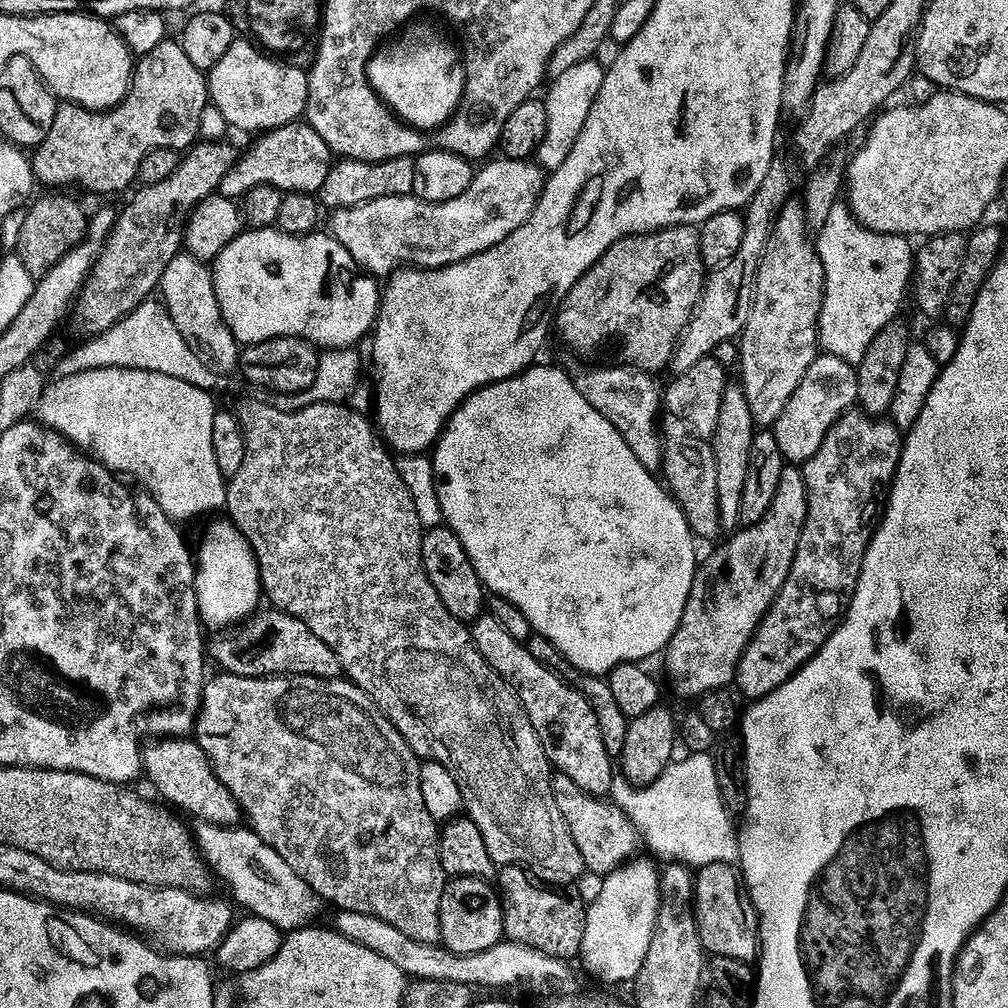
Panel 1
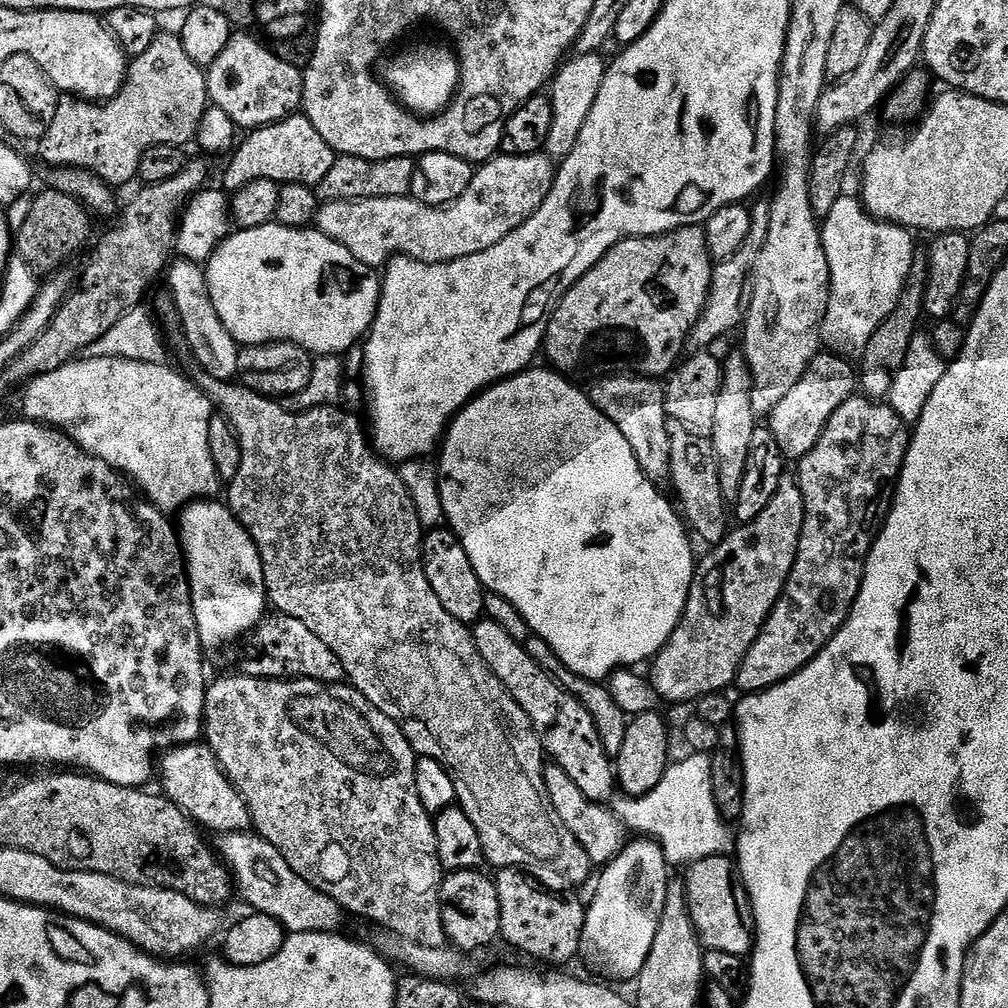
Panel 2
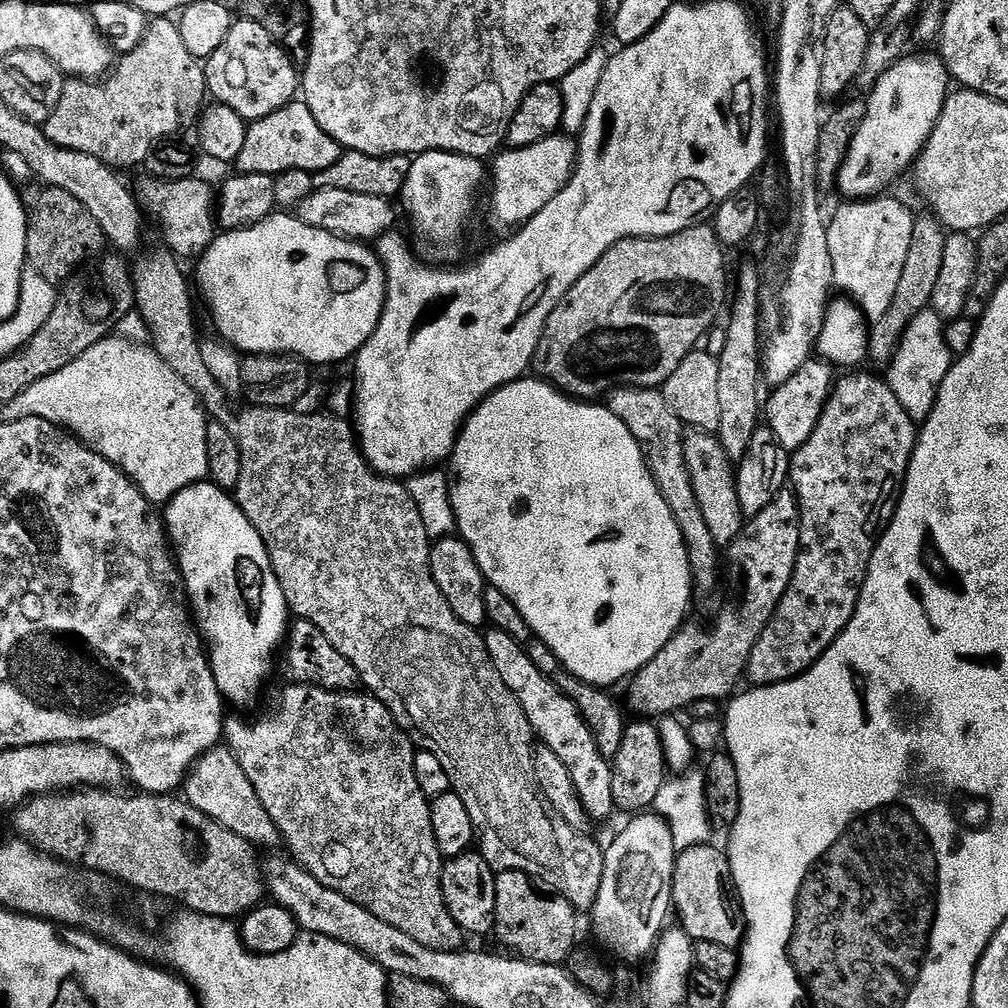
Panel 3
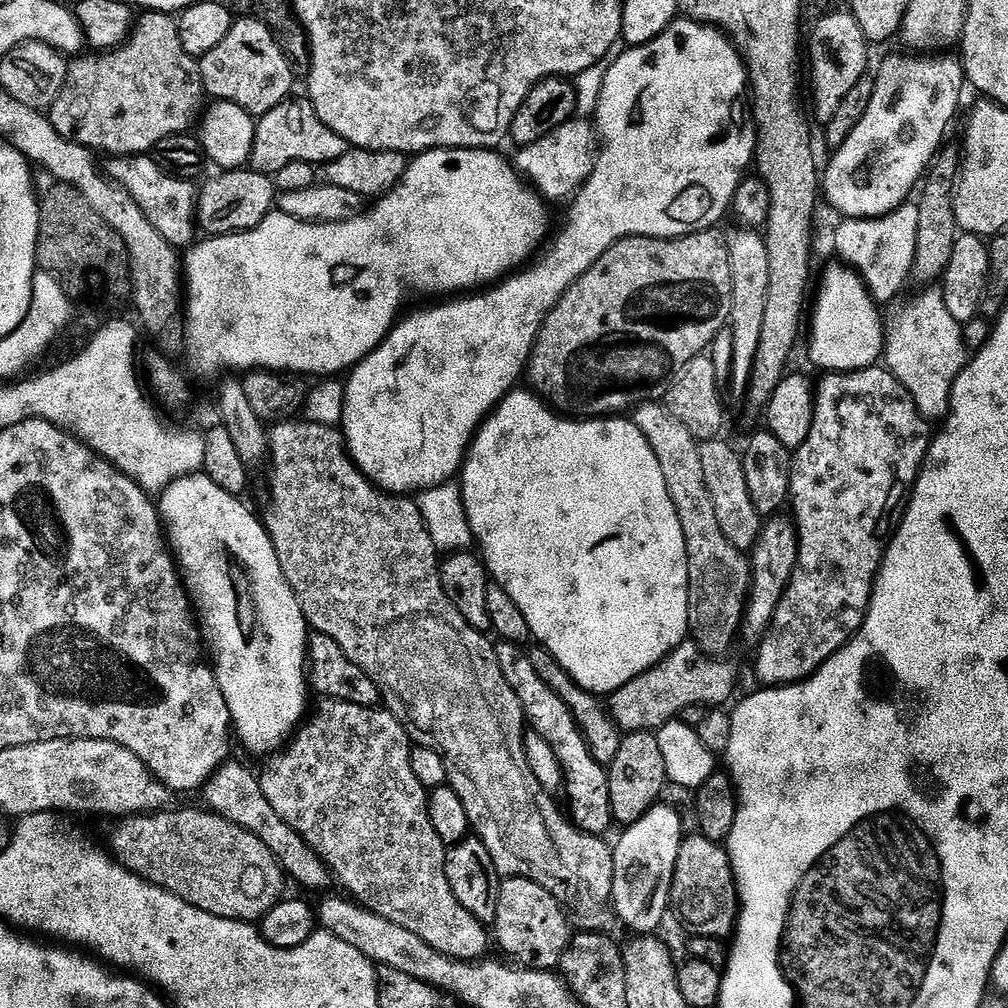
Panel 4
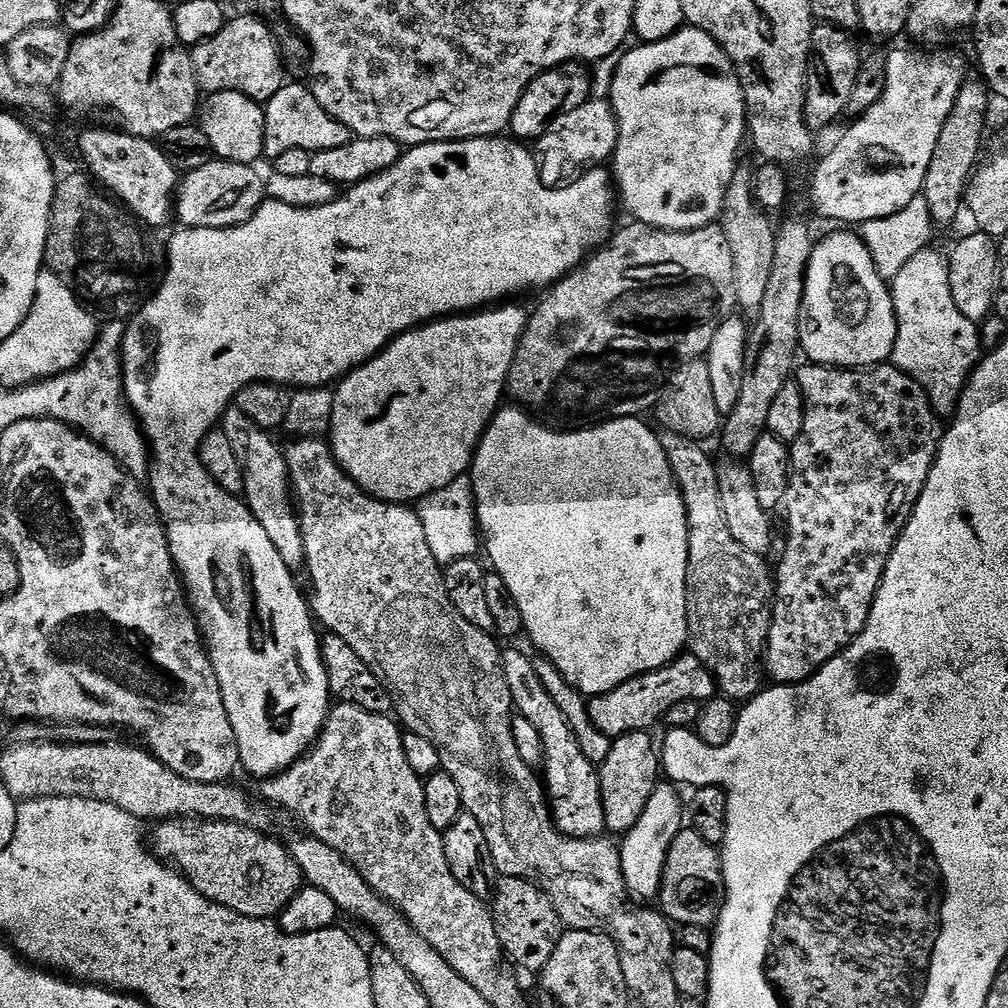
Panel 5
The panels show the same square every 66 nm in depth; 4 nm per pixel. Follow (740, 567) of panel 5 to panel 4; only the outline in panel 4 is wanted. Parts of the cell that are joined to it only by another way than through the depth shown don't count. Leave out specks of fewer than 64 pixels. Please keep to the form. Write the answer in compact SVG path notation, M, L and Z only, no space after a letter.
M652 403L635 405L630 419L638 426L638 430L642 430L646 442L650 442L658 458L658 466L662 466L662 478L666 478L666 490L670 490L674 510L678 510L678 522L682 522L688 559L688 630L694 634L695 643L705 649L724 648L731 642L732 635L739 630L740 620L742 624L746 616L746 601L750 591L750 560L741 549L729 542L726 534L722 534L722 528L718 526L710 492L706 490L706 478L702 478L702 458L697 436L686 430L686 426L682 426L682 422L678 422L678 418L674 418L674 414L663 403Z

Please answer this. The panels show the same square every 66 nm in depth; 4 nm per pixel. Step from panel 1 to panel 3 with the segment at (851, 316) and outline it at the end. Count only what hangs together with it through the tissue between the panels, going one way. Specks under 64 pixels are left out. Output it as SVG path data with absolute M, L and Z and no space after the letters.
M865 198L844 202L827 221L830 258L834 262L835 287L840 288L869 321L875 322L886 314L894 302L910 238L914 234L914 212L896 200Z

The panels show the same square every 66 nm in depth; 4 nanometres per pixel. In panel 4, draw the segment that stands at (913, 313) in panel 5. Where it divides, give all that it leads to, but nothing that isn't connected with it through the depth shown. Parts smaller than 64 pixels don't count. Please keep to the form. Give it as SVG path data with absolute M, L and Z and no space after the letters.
M926 288L902 310L885 337L883 361L915 400L915 405L930 422L948 414L953 383L968 361L963 325L950 315L943 291Z

